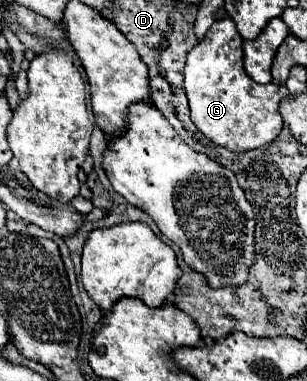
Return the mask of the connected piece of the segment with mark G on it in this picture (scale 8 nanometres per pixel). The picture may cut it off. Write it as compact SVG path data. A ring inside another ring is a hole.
M230 17L216 21L208 35L188 53L184 87L190 103L192 123L214 143L230 151L250 151L272 143L282 131L278 103L288 95L284 85L258 85L244 71L242 37Z

